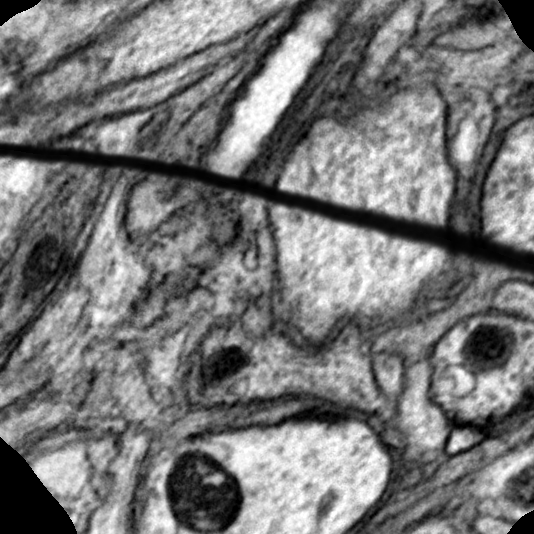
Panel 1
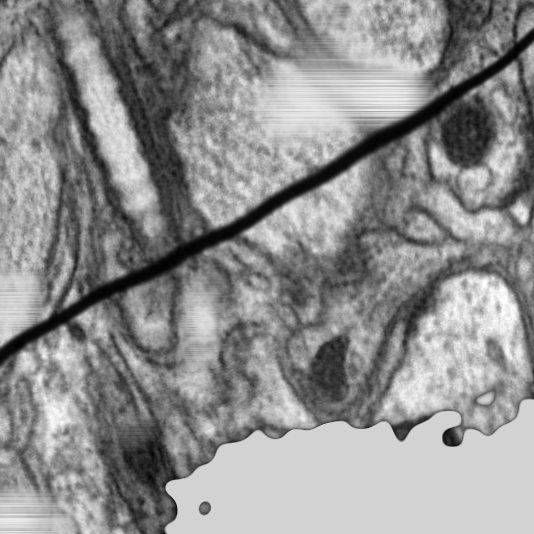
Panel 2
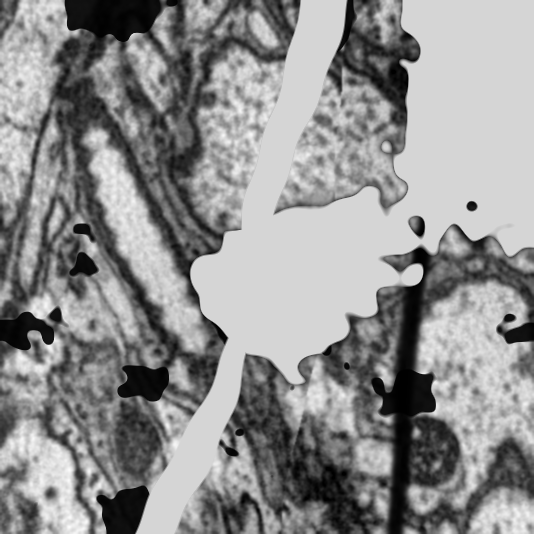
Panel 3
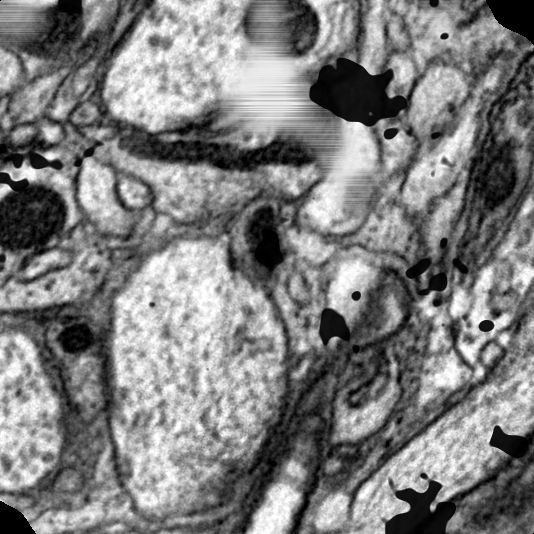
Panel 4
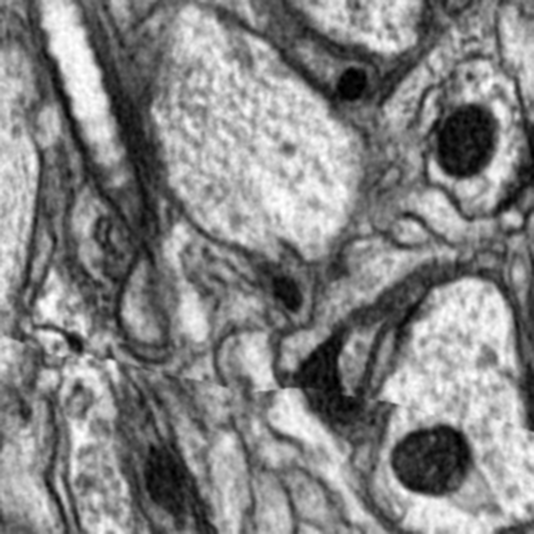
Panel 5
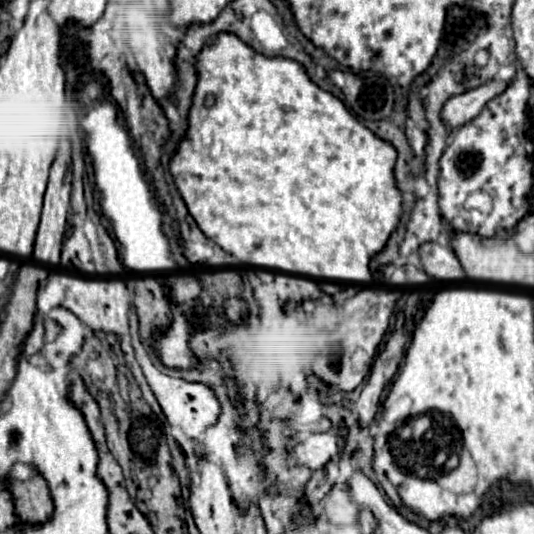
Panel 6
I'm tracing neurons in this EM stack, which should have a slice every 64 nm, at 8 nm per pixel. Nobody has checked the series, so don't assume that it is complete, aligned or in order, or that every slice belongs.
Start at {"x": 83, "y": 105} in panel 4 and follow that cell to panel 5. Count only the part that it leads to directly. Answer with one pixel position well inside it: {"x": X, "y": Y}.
{"x": 488, "y": 260}

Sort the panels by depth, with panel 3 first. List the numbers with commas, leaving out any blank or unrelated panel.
3, 6, 1, 2, 5, 4

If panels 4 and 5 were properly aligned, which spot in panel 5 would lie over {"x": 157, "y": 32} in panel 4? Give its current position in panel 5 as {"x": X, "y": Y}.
{"x": 495, "y": 365}

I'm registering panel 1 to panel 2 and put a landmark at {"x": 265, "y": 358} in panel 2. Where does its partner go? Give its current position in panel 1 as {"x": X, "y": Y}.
{"x": 192, "y": 309}

